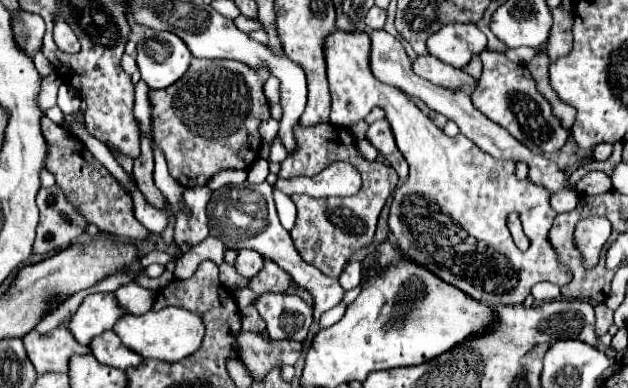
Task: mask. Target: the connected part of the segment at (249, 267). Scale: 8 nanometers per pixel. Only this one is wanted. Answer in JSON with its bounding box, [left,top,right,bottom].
[234,250,264,278]

